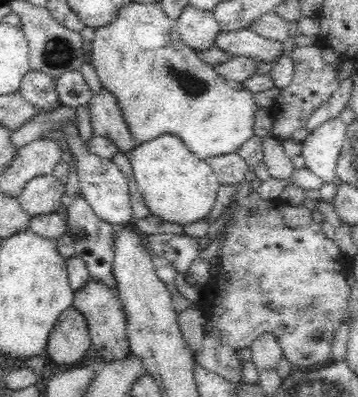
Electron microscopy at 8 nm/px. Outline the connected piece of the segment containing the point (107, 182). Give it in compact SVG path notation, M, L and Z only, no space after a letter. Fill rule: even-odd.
M76 126L58 127L64 131L63 139L67 148L73 153L75 167L79 177L79 187L86 201L92 206L92 210L98 214L100 219L112 225L127 225L132 222L132 206L130 203L130 189L128 188L128 177L112 159L103 158L100 154L90 151L78 134ZM129 221L129 222L128 222Z

